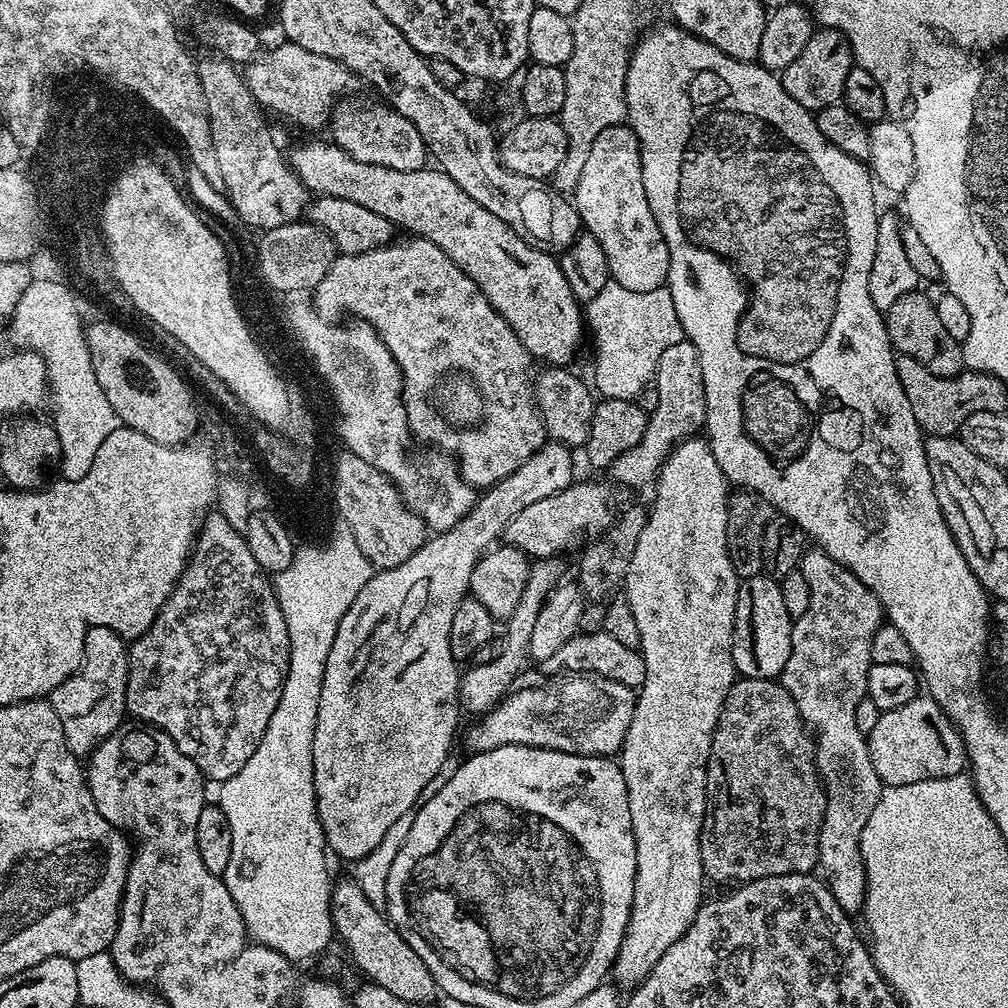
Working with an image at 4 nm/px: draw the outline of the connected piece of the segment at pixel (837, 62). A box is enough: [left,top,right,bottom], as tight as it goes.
[779,26,853,114]

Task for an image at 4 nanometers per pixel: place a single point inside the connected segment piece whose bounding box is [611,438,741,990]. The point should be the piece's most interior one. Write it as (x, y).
(681, 584)

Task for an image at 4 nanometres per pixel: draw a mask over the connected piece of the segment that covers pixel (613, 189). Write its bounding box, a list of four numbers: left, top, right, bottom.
[574,123,670,291]

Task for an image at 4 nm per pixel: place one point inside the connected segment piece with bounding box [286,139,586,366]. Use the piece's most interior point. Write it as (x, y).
(526, 285)

